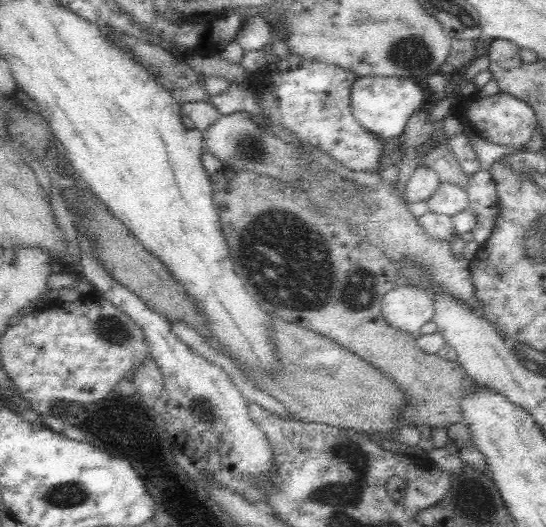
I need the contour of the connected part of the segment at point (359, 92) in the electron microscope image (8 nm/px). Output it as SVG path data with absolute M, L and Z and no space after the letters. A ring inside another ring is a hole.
M364 76L352 85L352 115L360 125L383 139L398 137L404 131L414 111L422 108L429 100L422 82L406 77Z

